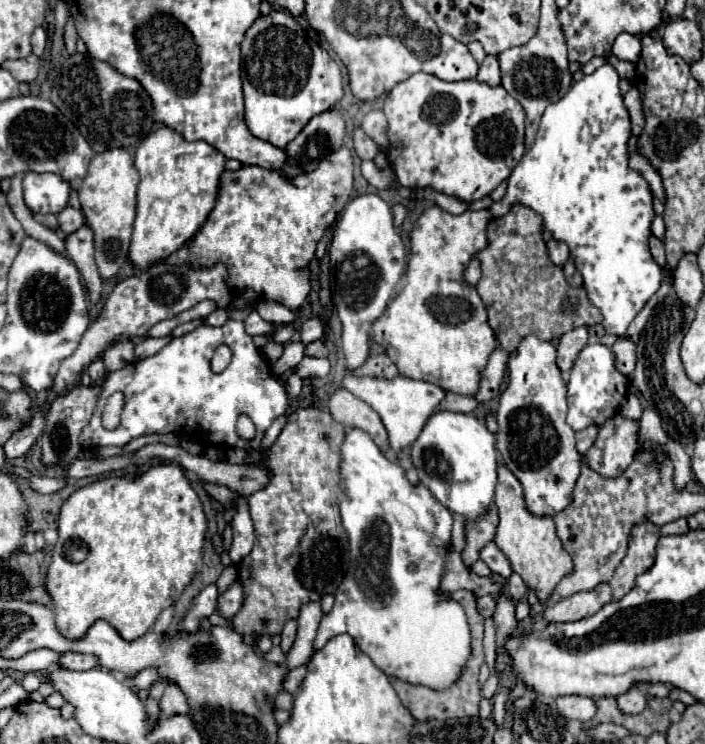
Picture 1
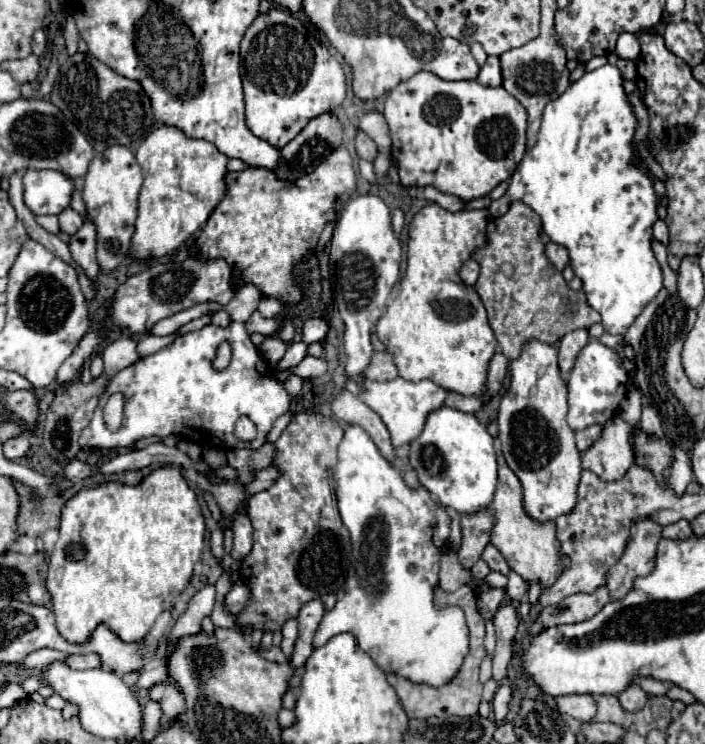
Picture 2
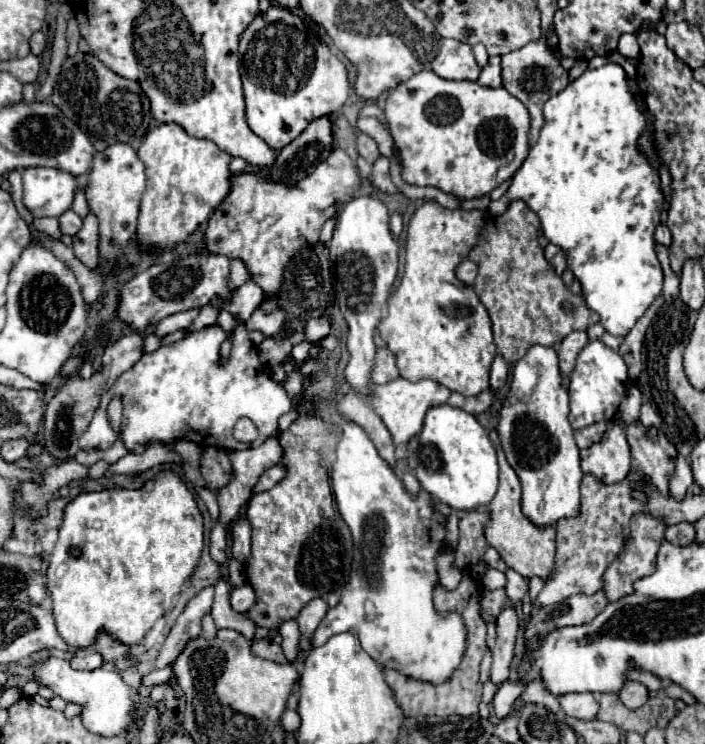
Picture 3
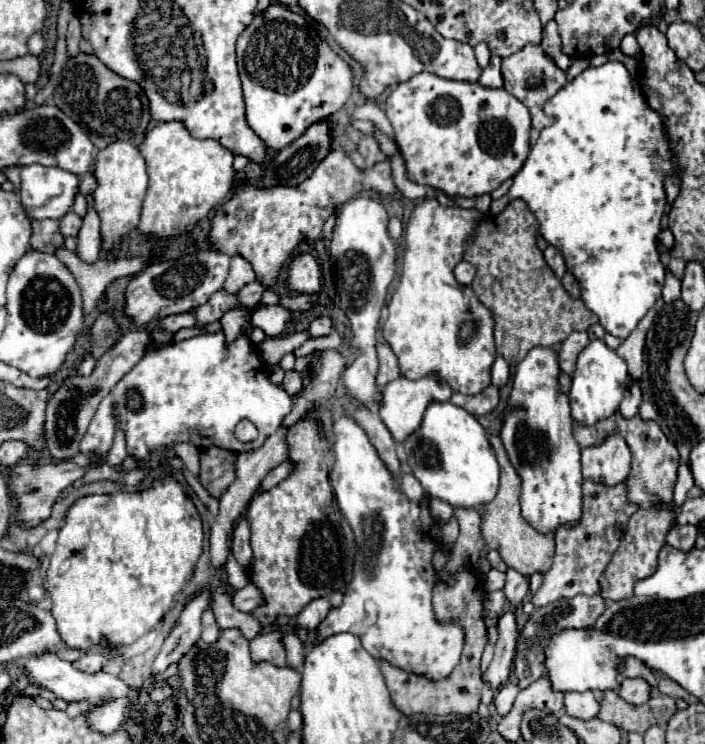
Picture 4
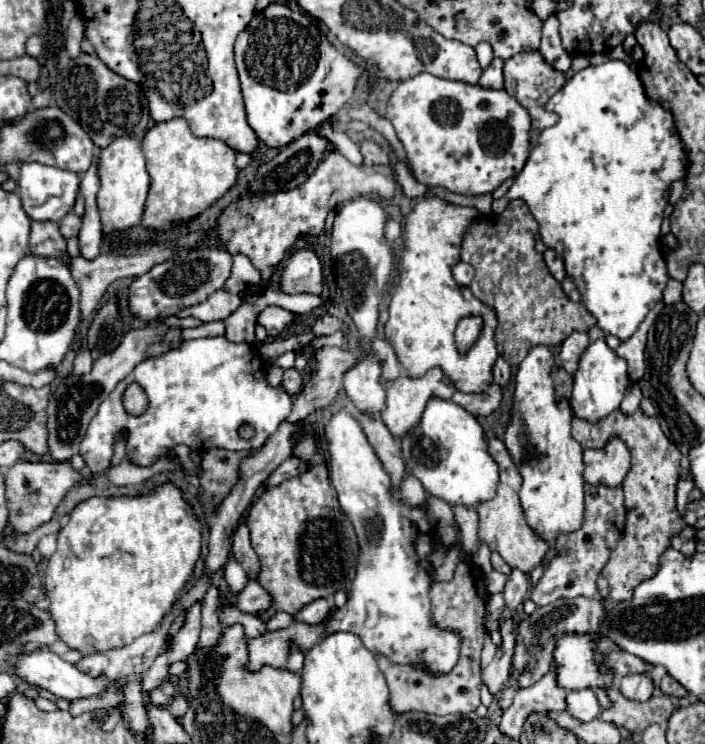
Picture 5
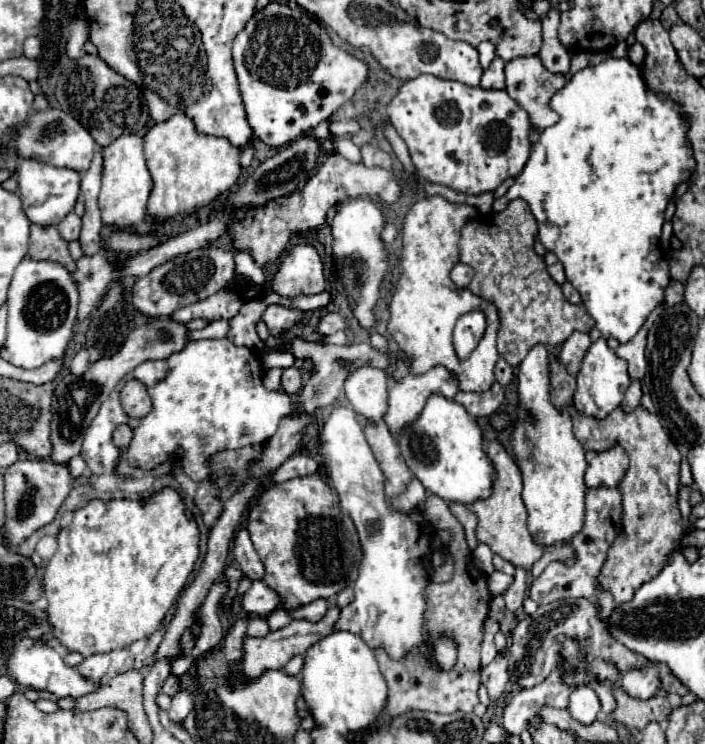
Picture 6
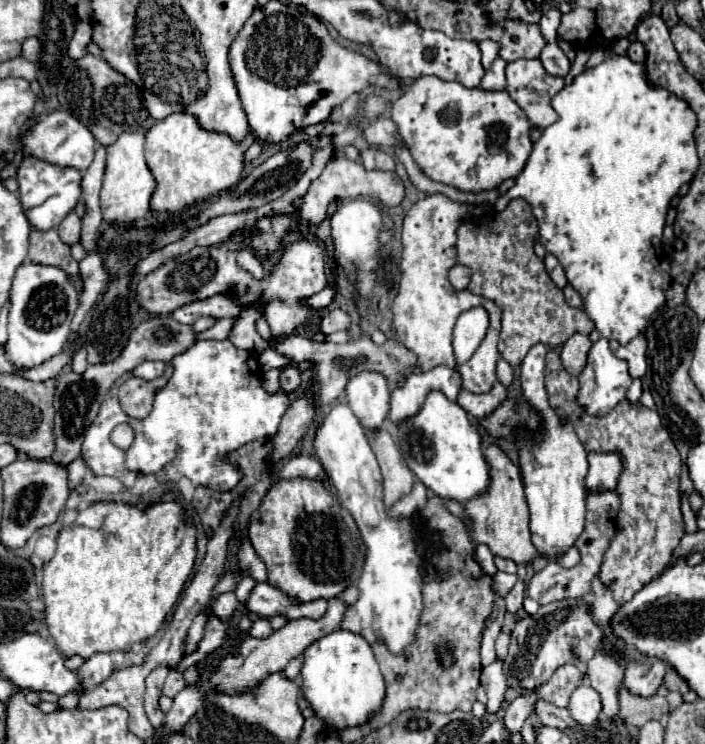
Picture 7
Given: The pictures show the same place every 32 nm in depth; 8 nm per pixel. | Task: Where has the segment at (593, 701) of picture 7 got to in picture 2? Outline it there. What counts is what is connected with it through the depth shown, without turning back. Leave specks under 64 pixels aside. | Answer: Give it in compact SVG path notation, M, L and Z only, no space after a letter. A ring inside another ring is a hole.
M572 694L572 696L558 696L556 698L556 706L558 712L576 718L580 722L590 722L596 714L596 700L592 696L580 696L580 694Z

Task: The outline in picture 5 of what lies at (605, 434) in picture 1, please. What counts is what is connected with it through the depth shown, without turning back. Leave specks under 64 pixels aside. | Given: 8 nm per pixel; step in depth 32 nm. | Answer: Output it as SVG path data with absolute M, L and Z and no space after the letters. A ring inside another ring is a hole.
M620 438L600 450L584 450L584 480L590 484L620 486L630 470L630 452Z

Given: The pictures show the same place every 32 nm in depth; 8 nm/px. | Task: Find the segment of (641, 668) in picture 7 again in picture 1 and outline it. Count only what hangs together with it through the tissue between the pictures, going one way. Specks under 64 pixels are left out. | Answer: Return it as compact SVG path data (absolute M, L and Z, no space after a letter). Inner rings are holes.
M636 686L632 690L628 690L626 694L620 694L616 700L618 700L620 710L624 714L630 714L630 716L640 714L646 708L646 698L644 698L644 694Z

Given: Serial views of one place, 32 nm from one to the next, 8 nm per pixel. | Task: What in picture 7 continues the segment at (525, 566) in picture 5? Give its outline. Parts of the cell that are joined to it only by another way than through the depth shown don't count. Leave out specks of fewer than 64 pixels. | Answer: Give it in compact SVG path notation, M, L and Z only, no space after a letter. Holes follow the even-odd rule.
M490 444L484 450L484 456L490 464L490 488L486 496L478 496L464 504L464 510L470 518L474 518L474 526L470 528L472 538L476 544L486 544L492 554L514 560L516 564L532 564L540 552L536 546L532 546L530 530L528 530L528 506L524 500L524 486L518 466L504 454L504 450L498 444Z

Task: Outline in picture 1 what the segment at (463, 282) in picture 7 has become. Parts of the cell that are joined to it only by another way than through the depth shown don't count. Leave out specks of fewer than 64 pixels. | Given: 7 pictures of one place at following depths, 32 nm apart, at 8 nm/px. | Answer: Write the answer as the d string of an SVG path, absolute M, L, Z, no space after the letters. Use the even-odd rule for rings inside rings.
M472 258L470 264L468 264L468 268L466 268L466 272L464 272L464 280L470 282L470 284L476 284L480 280L480 274L482 274L480 272L480 260Z

